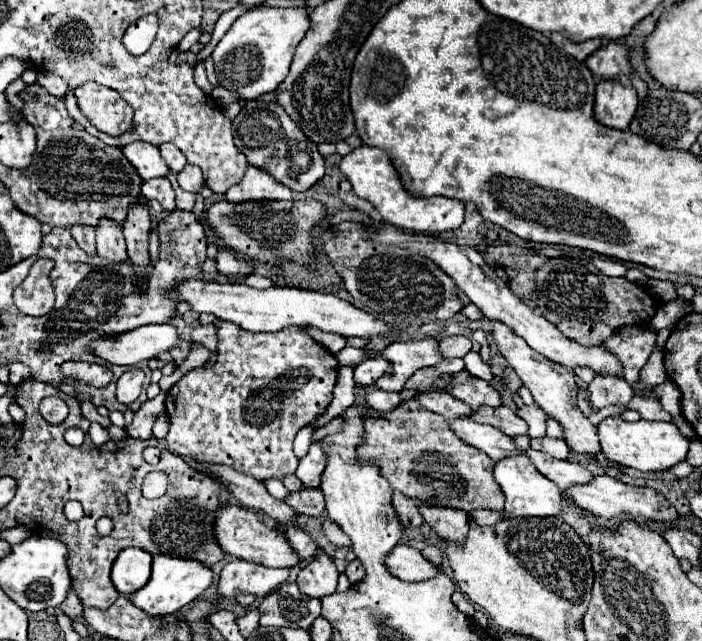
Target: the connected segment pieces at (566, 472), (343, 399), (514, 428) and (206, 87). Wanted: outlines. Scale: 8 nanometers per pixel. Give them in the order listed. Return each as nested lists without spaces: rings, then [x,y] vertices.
[[[538,450],[528,452],[530,460],[542,472],[546,478],[550,478],[554,484],[558,484],[560,492],[566,492],[570,486],[576,484],[588,484],[592,482],[592,472],[588,472],[582,464],[574,464],[568,460],[558,460],[548,454],[542,454]]]
[[[342,366],[338,372],[338,382],[334,388],[334,400],[330,402],[330,408],[326,408],[326,412],[312,424],[312,426],[324,426],[328,424],[332,418],[340,416],[348,406],[354,404],[354,380],[352,380],[352,366]]]
[[[480,406],[478,410],[472,410],[470,420],[478,422],[478,424],[490,424],[490,426],[502,430],[506,436],[512,436],[512,438],[528,432],[528,424],[508,406],[498,406],[498,408]]]
[[[198,62],[196,66],[194,66],[194,80],[196,80],[196,84],[206,92],[206,94],[210,94],[210,90],[212,90],[212,84],[210,84],[210,80],[208,80],[208,76],[206,76],[206,68],[204,68],[204,62]]]

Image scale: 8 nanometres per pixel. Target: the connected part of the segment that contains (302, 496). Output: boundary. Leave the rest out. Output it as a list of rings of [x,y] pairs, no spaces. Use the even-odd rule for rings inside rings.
[[[304,488],[300,492],[294,492],[286,498],[286,504],[304,516],[326,516],[324,496],[320,488]]]

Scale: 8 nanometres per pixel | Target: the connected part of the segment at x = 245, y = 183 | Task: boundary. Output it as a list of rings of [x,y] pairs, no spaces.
[[[248,164],[244,178],[226,192],[226,200],[230,202],[244,202],[244,200],[290,200],[292,190],[278,180],[264,172],[258,166]]]

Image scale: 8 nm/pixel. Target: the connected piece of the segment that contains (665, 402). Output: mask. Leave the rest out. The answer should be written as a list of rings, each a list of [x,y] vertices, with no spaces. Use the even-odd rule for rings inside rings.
[[[664,382],[660,386],[654,386],[650,388],[648,392],[642,392],[640,398],[656,398],[660,400],[662,408],[666,412],[670,412],[672,416],[676,414],[682,414],[682,402],[680,402],[680,390],[674,382]]]

